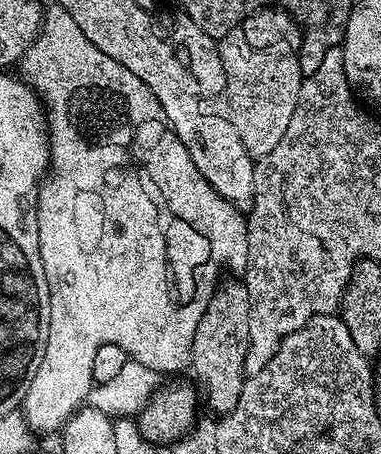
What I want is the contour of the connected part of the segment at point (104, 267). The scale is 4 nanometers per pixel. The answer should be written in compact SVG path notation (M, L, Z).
M61 18L48 19L49 38L38 37L19 61L22 75L37 74L31 81L31 86L43 99L43 110L47 115L48 170L47 177L37 192L35 221L39 224L39 256L43 260L43 272L47 276L51 324L39 372L35 372L35 377L31 379L31 388L27 388L23 403L23 413L29 422L29 429L38 435L49 434L56 426L57 429L64 427L69 415L88 399L89 392L95 385L91 376L91 364L95 364L95 352L99 352L103 344L115 344L123 348L129 359L143 364L143 368L151 368L159 376L173 374L184 366L186 369L191 362L189 349L195 340L195 328L199 328L199 320L203 320L203 312L219 285L217 273L221 266L241 272L247 264L247 228L242 211L223 200L223 196L219 196L219 192L215 192L215 188L211 188L211 184L203 180L203 172L195 168L187 148L183 148L183 140L179 140L179 136L171 129L155 92L151 92L151 88L147 88L147 84L143 84L143 80L135 76L135 72L123 68L119 60L111 60L111 56L99 52L99 48L95 48L95 44L91 44L91 40L87 40L87 36L79 32L79 24L75 24L75 20Z

